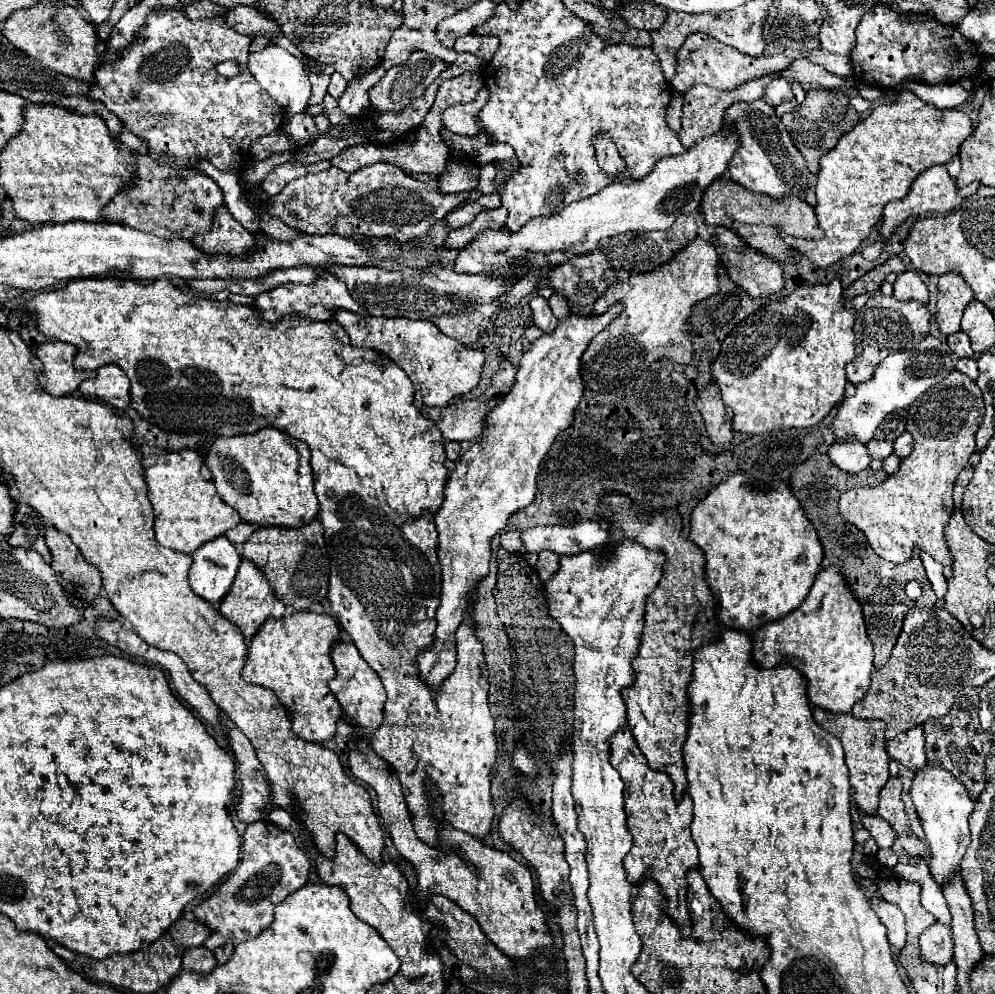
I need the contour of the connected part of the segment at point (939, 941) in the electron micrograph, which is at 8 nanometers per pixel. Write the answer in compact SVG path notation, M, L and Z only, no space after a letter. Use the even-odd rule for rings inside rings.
M936 922L934 926L926 928L920 936L920 956L922 960L944 966L952 960L954 952L954 942L952 942L952 932L948 926Z

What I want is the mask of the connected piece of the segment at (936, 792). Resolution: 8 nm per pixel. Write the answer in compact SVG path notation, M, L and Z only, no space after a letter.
M926 766L924 772L914 776L910 794L930 846L930 874L938 882L938 886L946 886L960 870L960 862L970 844L968 816L974 808L974 800L970 800L970 796L964 792L964 786L950 772L932 766Z

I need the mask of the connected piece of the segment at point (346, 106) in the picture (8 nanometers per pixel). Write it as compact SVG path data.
M382 64L372 70L372 72L366 72L364 76L356 78L356 80L350 80L348 82L348 90L344 92L344 96L338 100L342 112L350 114L350 116L360 116L362 110L368 106L368 90L386 74L386 70L382 68Z

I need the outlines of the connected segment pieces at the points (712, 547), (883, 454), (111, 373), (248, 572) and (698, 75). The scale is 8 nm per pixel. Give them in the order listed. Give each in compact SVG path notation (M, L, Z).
M732 474L726 482L712 488L712 492L694 508L690 516L688 536L706 556L706 582L716 604L716 618L728 630L754 632L760 626L780 620L790 614L808 596L812 582L820 570L822 548L816 528L804 516L800 502L792 496L788 484L768 488L764 492L752 490L742 482L742 474Z
M870 440L866 444L866 448L868 448L872 460L886 460L892 454L892 444L882 442L882 440L878 440L878 442L876 440Z
M116 364L98 370L96 378L84 380L78 392L86 398L98 398L116 410L124 410L130 404L130 380Z
M242 560L230 592L220 602L220 614L224 618L228 618L232 624L236 624L246 640L252 640L252 636L258 632L258 628L264 624L266 618L284 616L284 604L280 600L276 600L268 580L262 578L262 572L256 568L256 564L252 564L250 560Z
M690 34L676 52L676 74L670 80L670 86L680 94L684 94L692 84L708 84L712 88L736 88L736 84L744 84L744 80L762 78L766 74L784 70L788 64L790 64L790 60L780 54L752 58L748 54L738 52L732 46L712 40L710 36Z

